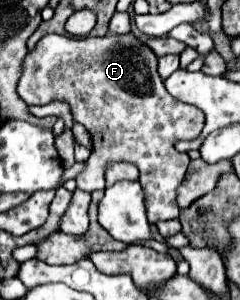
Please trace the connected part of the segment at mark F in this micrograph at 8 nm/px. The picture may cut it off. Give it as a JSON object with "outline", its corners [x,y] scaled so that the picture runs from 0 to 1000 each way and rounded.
{"outline":[[[454,110],[429,123],[346,123],[346,130],[304,130],[271,117],[188,117],[146,150],[146,163],[104,183],[88,270],[71,277],[71,317],[113,350],[196,350],[221,330],[288,337],[313,403],[346,410],[346,423],[379,443],[379,470],[388,470],[388,510],[363,530],[354,570],[321,590],[321,623],[354,630],[363,643],[433,633],[438,563],[488,537],[546,537],[554,550],[571,550],[588,577],[579,610],[604,643],[613,730],[621,743],[654,743],[654,737],[746,723],[729,643],[796,537],[788,517],[746,510],[721,490],[721,477],[738,463],[821,457],[846,430],[846,397],[854,397],[829,363],[779,343],[729,337],[696,310],[679,273],[683,267],[654,243],[654,183],[554,110],[529,110],[529,117]]]}

